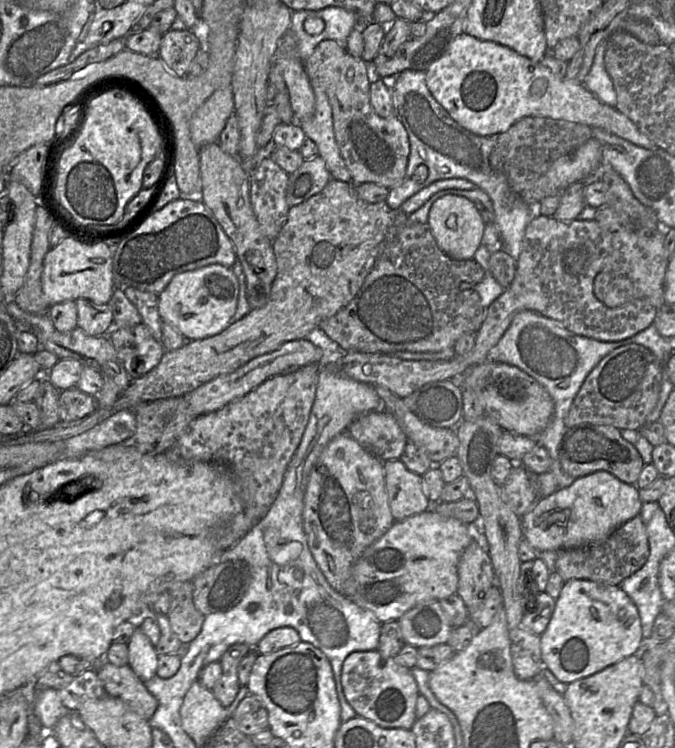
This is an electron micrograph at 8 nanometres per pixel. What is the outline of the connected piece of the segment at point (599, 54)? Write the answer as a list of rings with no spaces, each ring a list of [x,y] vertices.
[[[603,39],[597,46],[593,63],[589,73],[585,77],[584,85],[600,101],[615,108],[617,103],[617,94],[613,81],[610,80],[611,77],[605,69],[606,48],[607,45],[605,45],[605,39]]]

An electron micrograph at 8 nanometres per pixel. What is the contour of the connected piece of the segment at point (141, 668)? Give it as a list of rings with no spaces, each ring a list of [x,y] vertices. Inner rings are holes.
[[[137,625],[128,642],[128,665],[142,682],[156,675],[158,656],[154,645]]]

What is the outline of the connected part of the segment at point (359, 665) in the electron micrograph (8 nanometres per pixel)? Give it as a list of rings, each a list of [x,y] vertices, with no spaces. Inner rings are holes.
[[[377,650],[350,653],[344,660],[341,683],[348,703],[358,716],[384,728],[411,729],[416,721],[416,702],[419,690],[411,669],[397,664],[394,658],[384,659]]]

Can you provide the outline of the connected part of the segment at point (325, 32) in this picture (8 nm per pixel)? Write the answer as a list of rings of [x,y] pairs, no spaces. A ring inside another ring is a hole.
[[[326,7],[321,10],[299,10],[292,12],[291,29],[296,42],[298,58],[304,63],[323,40],[334,40],[346,49],[347,38],[355,28],[355,14],[341,7]]]

